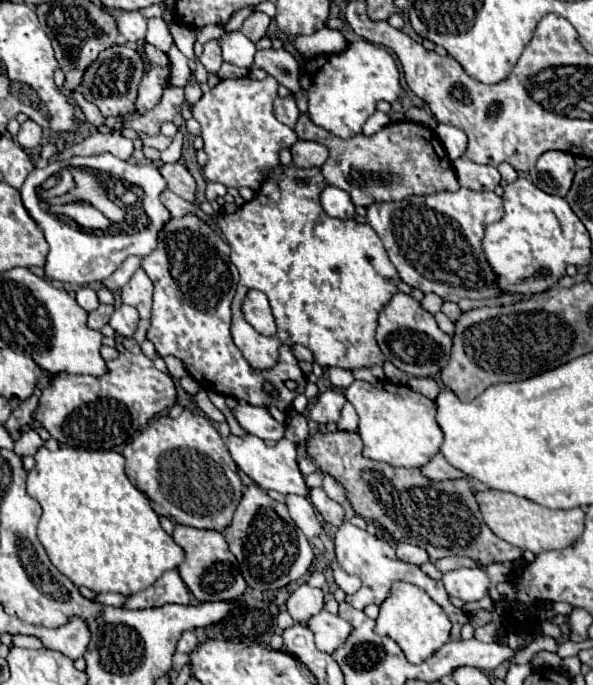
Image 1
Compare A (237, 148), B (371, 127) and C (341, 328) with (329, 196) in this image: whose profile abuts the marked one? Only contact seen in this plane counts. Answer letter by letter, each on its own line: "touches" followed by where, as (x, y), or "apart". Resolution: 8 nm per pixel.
A: apart
B: apart
C: touches (327, 213)

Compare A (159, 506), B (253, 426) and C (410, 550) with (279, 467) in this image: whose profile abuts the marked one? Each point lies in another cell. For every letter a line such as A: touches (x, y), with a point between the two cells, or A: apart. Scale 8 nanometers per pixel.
A: touches (231, 458)
B: touches (257, 437)
C: apart

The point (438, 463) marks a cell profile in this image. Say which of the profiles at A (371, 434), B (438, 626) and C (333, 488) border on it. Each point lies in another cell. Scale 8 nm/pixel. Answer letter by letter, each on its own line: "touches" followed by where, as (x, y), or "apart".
A: touches (429, 459)
B: apart
C: apart

